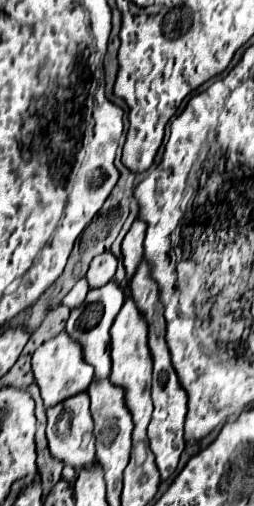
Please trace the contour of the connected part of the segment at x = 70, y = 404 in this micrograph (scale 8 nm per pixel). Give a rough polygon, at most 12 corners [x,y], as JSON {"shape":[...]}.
{"shape":[[88,393],[46,409],[50,453],[94,463]]}

